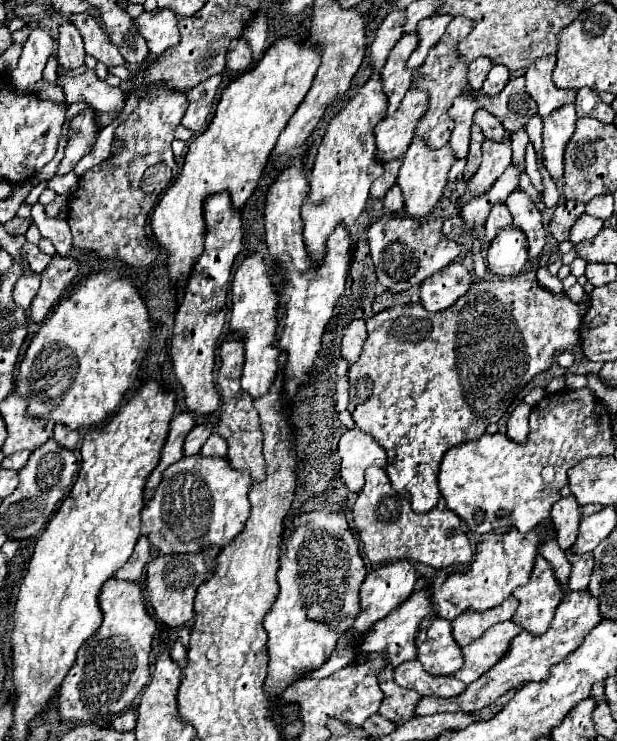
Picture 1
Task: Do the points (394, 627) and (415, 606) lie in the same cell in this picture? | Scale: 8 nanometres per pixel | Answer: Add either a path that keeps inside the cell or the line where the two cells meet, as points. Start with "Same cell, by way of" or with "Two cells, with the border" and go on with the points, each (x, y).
Same cell, by way of (393, 626)

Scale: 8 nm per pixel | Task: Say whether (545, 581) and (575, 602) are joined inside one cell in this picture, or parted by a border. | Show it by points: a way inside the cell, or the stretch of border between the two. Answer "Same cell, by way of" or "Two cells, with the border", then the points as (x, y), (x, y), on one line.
Two cells, with the border (523, 630), (535, 636), (546, 633), (550, 628), (550, 623), (554, 618), (556, 609), (560, 606), (564, 597)

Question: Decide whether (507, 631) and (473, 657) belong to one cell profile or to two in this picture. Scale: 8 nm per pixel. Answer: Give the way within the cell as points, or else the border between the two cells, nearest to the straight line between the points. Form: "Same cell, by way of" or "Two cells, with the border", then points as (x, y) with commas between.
Same cell, by way of (490, 640)

